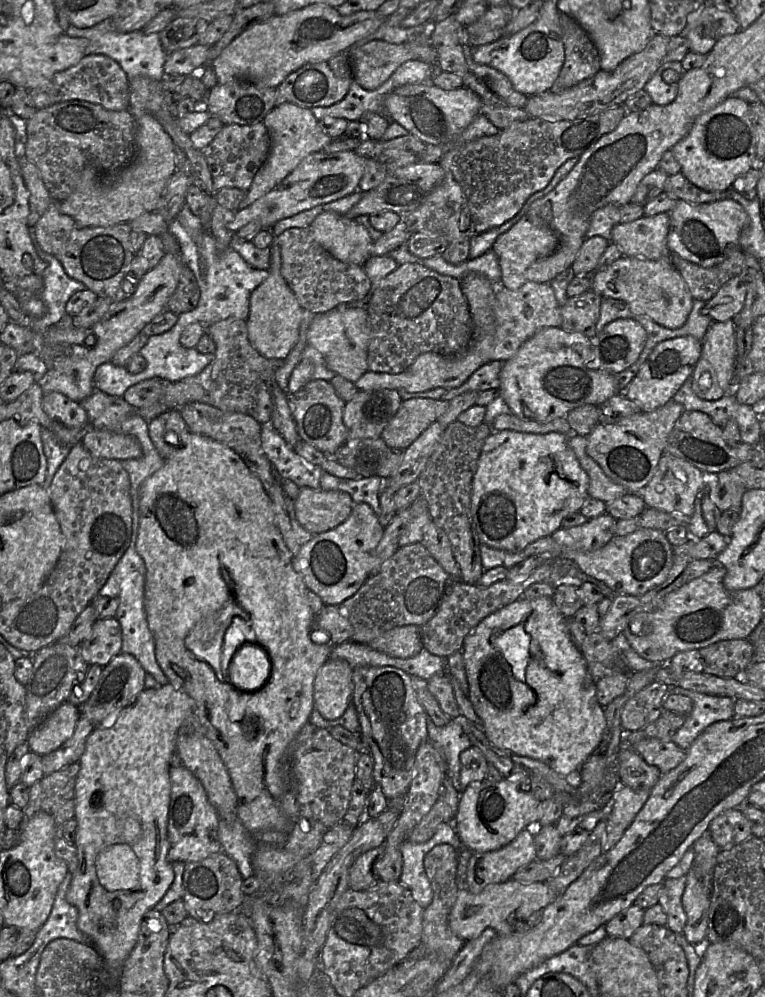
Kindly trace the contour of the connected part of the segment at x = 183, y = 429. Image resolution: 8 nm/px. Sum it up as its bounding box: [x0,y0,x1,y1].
[149,409,191,459]

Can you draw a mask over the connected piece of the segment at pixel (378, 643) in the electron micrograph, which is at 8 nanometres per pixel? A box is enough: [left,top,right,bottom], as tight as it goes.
[368,624,424,658]

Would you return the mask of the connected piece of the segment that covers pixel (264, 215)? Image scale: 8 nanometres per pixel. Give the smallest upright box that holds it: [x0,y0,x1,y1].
[227,151,367,232]

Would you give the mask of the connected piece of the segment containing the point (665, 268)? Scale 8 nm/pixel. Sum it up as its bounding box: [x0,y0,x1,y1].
[591,256,694,329]

